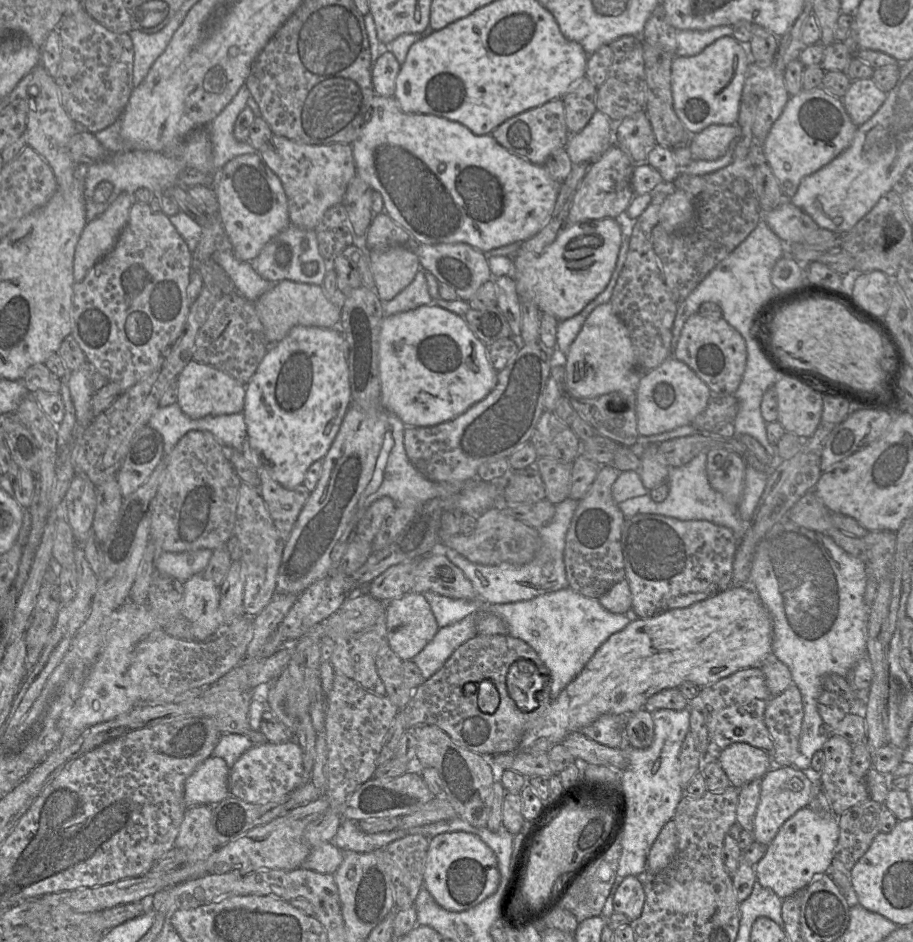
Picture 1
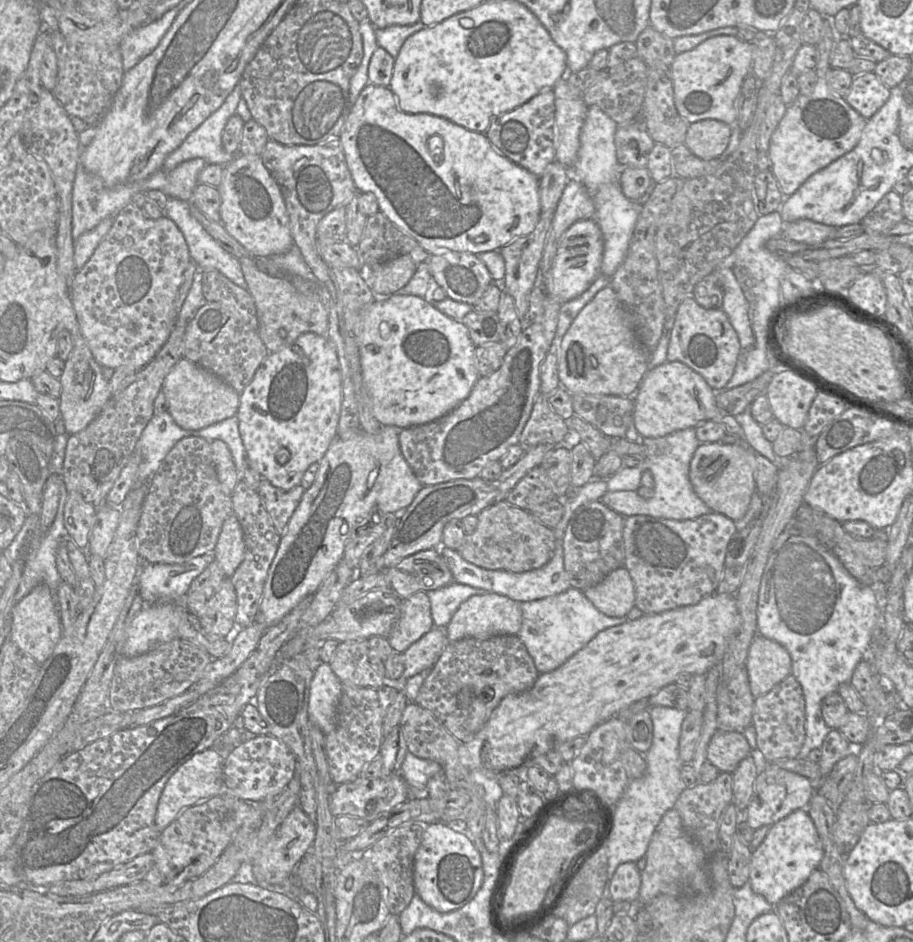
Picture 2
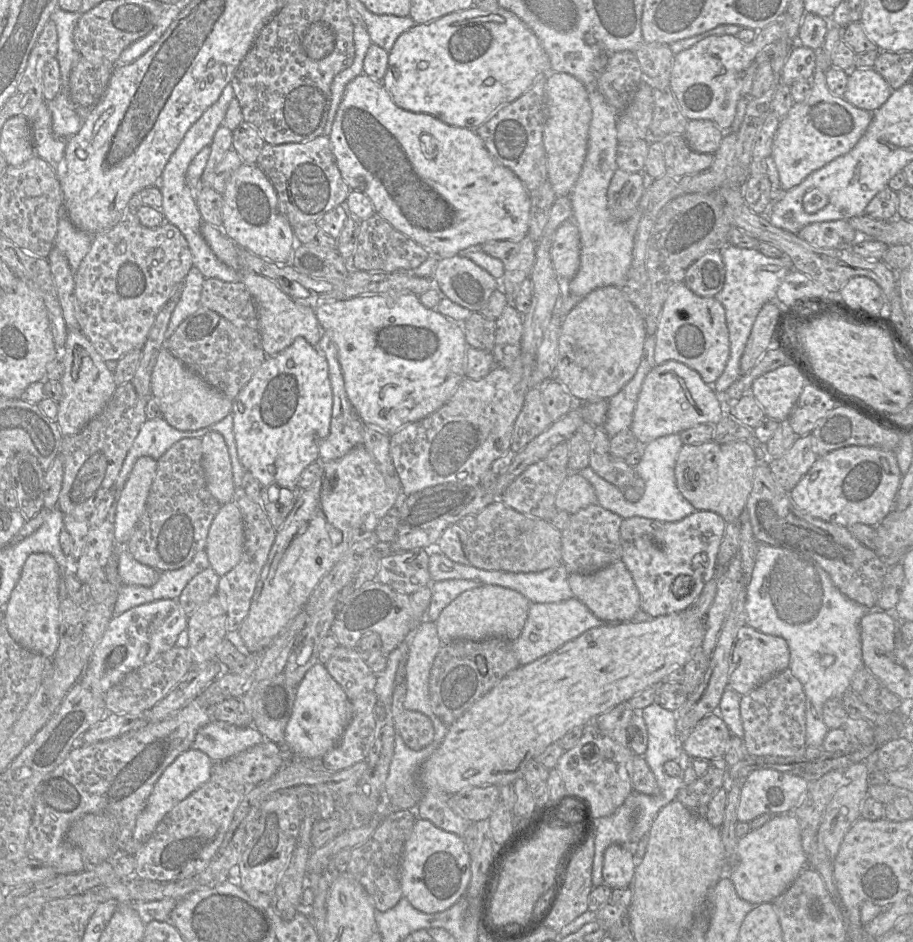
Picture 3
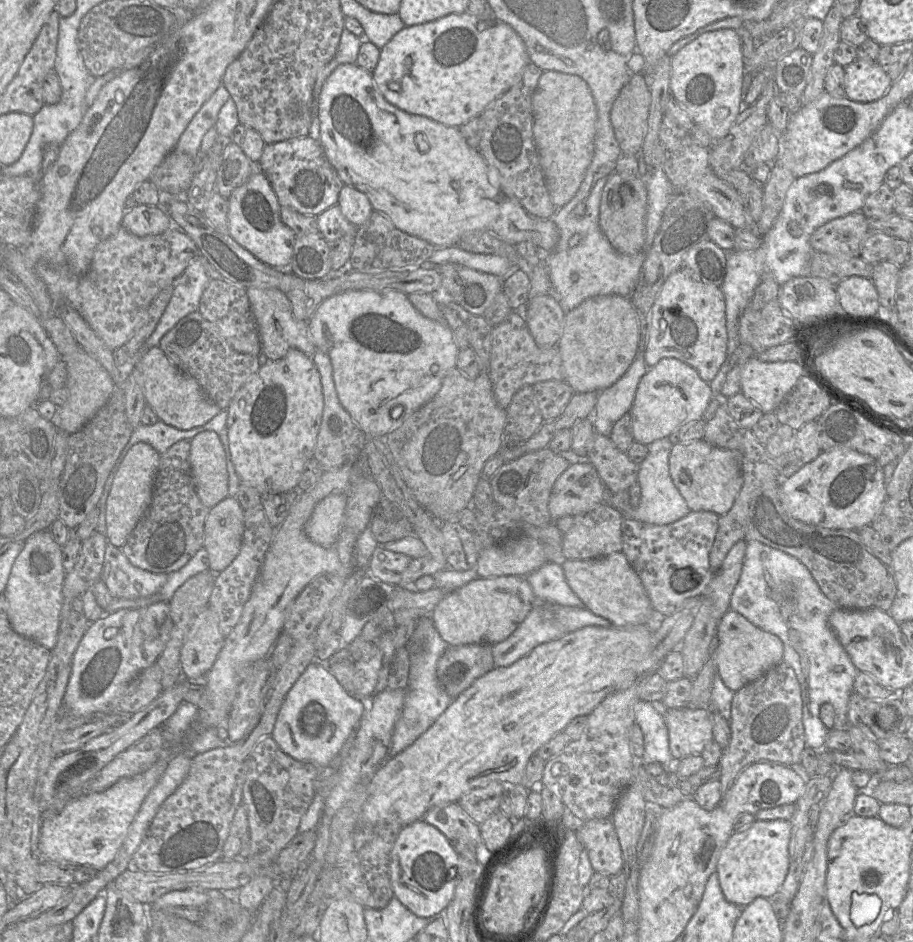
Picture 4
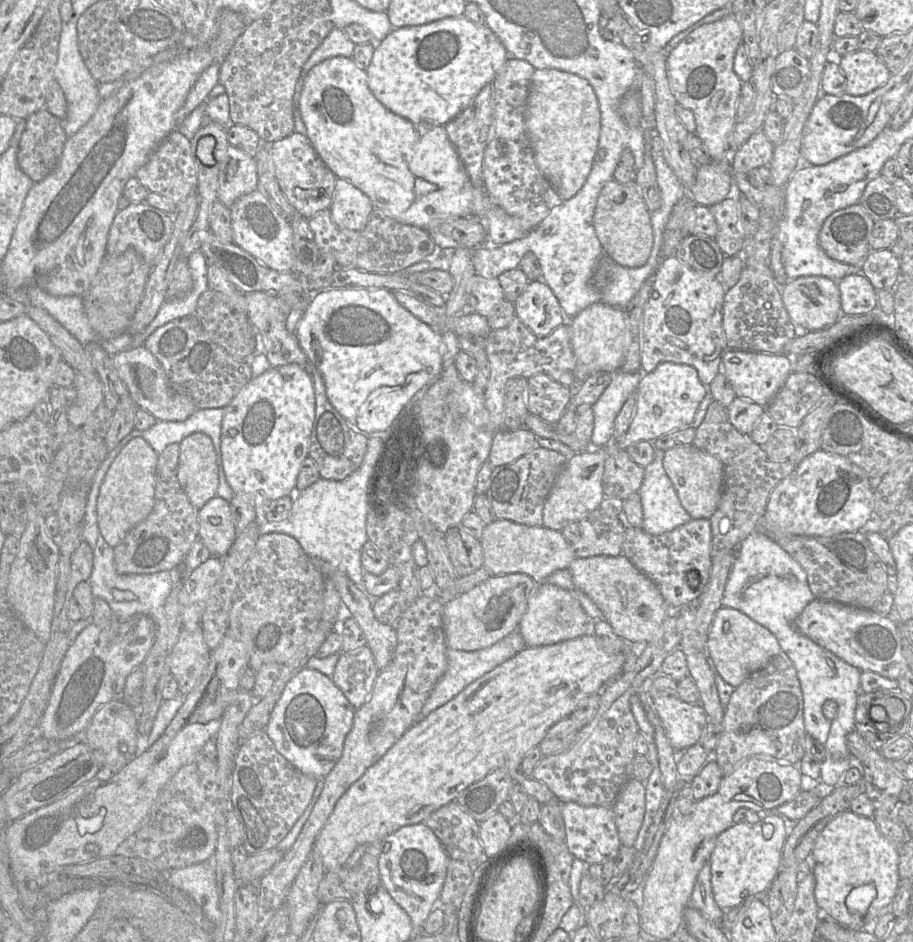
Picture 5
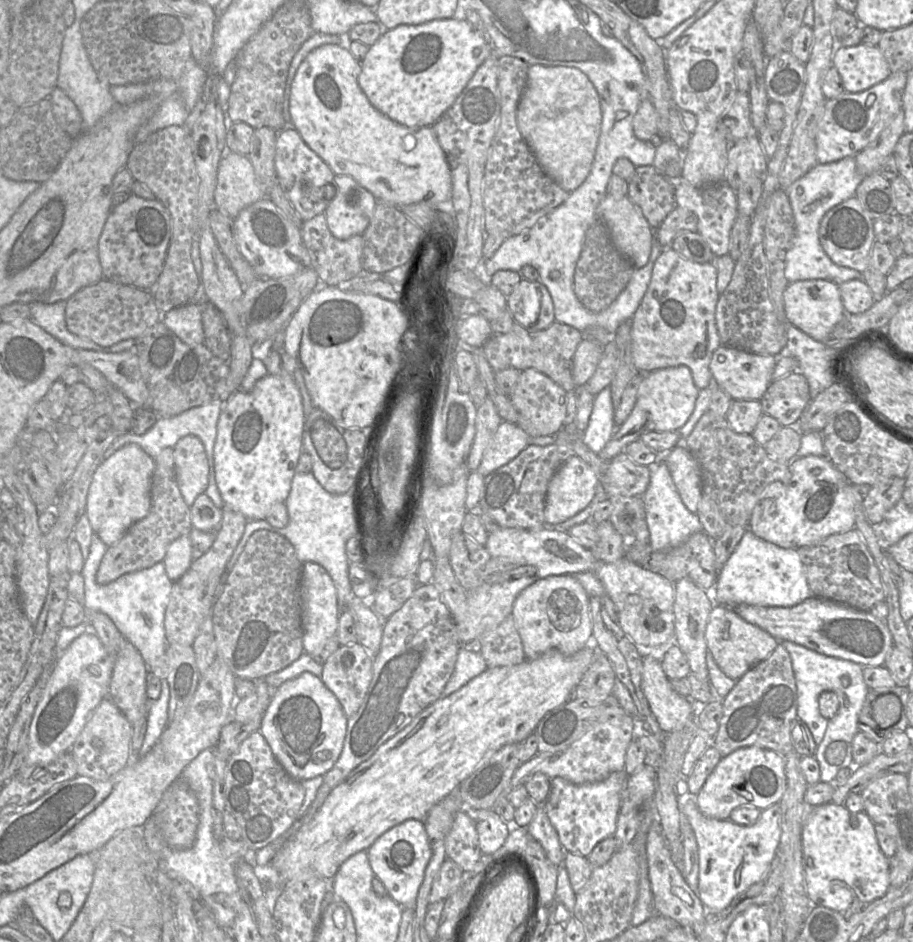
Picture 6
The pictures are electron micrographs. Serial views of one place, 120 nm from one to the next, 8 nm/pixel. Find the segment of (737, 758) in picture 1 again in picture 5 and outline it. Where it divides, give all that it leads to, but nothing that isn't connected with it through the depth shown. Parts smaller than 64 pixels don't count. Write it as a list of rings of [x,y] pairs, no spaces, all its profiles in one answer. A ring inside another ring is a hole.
[[[669,695],[654,697],[653,704],[675,751],[686,750],[700,742],[709,721],[702,705]]]

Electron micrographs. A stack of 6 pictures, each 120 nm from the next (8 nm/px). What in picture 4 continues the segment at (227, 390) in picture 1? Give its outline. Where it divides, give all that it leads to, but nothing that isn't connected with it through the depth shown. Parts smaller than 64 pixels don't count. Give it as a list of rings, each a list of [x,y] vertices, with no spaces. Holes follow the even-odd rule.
[[[159,346],[149,348],[142,354],[139,362],[144,377],[146,404],[165,424],[180,430],[190,430],[205,425],[221,412],[221,409],[208,399],[197,380],[173,365]]]

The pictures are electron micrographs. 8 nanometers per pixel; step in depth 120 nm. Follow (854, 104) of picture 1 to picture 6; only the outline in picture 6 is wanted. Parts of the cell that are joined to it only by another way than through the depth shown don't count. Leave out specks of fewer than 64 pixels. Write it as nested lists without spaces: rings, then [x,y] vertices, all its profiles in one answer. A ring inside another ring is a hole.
[[[838,45],[832,63],[842,78],[845,91],[851,93],[868,90],[892,74],[880,48],[874,45]]]

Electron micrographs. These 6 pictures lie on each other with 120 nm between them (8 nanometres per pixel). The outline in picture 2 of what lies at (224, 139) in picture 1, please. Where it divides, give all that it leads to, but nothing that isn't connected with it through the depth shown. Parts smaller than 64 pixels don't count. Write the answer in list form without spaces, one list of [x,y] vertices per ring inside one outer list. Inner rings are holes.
[[[237,84],[225,99],[224,103],[215,112],[213,112],[199,127],[191,132],[176,150],[167,156],[162,169],[165,171],[171,171],[175,169],[180,163],[194,158],[202,158],[208,164],[219,164],[222,166],[228,164],[235,156],[227,153],[224,150],[222,145],[222,133],[227,121],[232,115],[236,113],[236,109],[241,98],[241,88]]]

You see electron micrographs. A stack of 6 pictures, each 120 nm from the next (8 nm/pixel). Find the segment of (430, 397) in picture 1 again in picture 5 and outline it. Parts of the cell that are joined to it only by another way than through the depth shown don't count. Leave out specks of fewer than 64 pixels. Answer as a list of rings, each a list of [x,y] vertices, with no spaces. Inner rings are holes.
[[[344,288],[314,294],[295,335],[320,372],[329,402],[354,429],[366,435],[387,436],[403,414],[408,413],[410,403],[442,372],[441,332],[410,313],[386,288]]]

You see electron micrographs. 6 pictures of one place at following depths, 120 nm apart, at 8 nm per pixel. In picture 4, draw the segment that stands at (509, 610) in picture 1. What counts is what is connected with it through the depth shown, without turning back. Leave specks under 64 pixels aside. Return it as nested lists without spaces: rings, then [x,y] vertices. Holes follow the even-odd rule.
[[[536,602],[523,622],[508,638],[503,642],[492,645],[494,665],[496,668],[508,667],[528,655],[536,646],[560,639],[571,632],[587,626],[615,627],[609,620],[593,614],[585,607],[578,608],[562,606],[555,603]]]

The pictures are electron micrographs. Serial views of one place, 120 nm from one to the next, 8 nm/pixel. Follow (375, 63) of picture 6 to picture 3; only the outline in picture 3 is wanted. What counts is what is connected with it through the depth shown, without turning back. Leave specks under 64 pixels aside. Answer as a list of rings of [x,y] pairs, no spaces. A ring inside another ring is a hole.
[[[471,7],[464,11],[453,12],[424,24],[415,24],[403,32],[395,41],[388,56],[388,68],[382,84],[389,92],[394,103],[404,109],[416,113],[430,114],[442,122],[456,127],[476,130],[499,108],[513,102],[523,95],[533,84],[539,74],[550,73],[550,61],[533,32],[513,13],[498,7],[496,10],[482,11]]]

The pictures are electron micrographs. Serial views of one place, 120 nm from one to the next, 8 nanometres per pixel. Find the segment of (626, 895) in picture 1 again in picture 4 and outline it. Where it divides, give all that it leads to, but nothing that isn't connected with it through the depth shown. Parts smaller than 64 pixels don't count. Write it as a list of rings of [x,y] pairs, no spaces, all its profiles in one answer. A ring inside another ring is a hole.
[[[611,818],[586,821],[576,830],[595,872],[613,876],[623,871],[623,855]]]

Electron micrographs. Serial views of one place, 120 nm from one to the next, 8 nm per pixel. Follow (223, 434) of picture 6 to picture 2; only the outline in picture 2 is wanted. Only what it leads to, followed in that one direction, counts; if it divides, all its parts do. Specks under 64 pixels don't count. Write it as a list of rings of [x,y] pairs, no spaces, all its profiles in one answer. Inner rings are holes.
[[[306,332],[301,334],[291,345],[286,346],[276,352],[269,353],[258,367],[253,379],[240,393],[239,407],[236,414],[239,421],[239,433],[245,448],[246,458],[250,465],[260,473],[262,478],[267,479],[273,486],[284,491],[291,490],[292,488],[300,485],[303,475],[309,466],[313,463],[319,463],[328,450],[330,444],[336,438],[341,411],[341,401],[342,378],[339,360],[335,347],[326,335],[321,336],[312,332]],[[281,448],[286,448],[290,453],[289,459],[284,464],[280,464],[277,460],[277,455]]]

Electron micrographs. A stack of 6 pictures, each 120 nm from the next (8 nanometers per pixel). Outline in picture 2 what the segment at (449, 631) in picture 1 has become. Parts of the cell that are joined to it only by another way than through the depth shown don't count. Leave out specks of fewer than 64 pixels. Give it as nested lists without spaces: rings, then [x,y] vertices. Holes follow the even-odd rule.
[[[445,628],[431,629],[403,653],[405,670],[402,676],[397,679],[383,678],[384,686],[404,692],[407,679],[424,670],[431,671],[448,643]]]

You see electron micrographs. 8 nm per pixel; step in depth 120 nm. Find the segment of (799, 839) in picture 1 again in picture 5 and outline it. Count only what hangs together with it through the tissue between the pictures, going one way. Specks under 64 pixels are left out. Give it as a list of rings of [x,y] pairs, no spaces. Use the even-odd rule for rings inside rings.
[[[768,812],[768,813],[762,813],[760,820],[754,824],[743,824],[743,823],[733,824],[728,829],[726,829],[725,831],[723,831],[718,835],[715,842],[715,846],[713,848],[713,851],[710,855],[708,862],[710,863],[711,883],[712,883],[714,900],[722,910],[727,911],[733,908],[738,908],[746,900],[755,898],[757,894],[767,893],[767,890],[769,889],[770,885],[775,880],[778,873],[780,872],[782,850],[789,833],[789,828],[790,828],[790,824],[784,819],[784,817],[780,816],[777,813]]]

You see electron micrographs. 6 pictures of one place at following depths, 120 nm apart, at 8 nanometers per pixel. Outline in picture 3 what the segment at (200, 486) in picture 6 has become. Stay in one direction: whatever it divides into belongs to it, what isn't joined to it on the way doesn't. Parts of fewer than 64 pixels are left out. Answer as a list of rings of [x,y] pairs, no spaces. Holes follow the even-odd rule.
[[[208,432],[202,438],[202,466],[206,484],[221,504],[233,500],[235,486],[227,444],[219,432]]]

